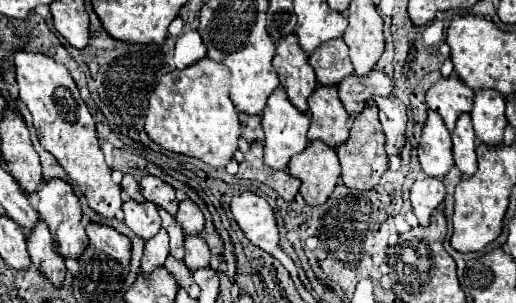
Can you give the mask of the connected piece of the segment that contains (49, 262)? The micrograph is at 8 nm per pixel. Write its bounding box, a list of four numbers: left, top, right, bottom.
[25,219,65,287]

